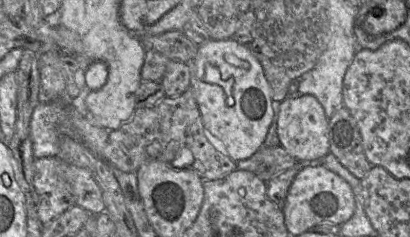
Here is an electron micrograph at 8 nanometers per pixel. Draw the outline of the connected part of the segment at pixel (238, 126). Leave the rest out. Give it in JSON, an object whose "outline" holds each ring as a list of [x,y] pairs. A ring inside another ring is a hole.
{"outline":[[[234,39],[210,40],[199,46],[192,61],[187,62],[204,133],[208,131],[225,146],[226,155],[235,162],[251,158],[263,145],[274,117],[271,87],[263,68],[247,45]],[[210,64],[220,71],[221,79],[234,79],[232,95],[234,104],[226,105],[226,94],[221,86],[204,82],[205,66]]]}

